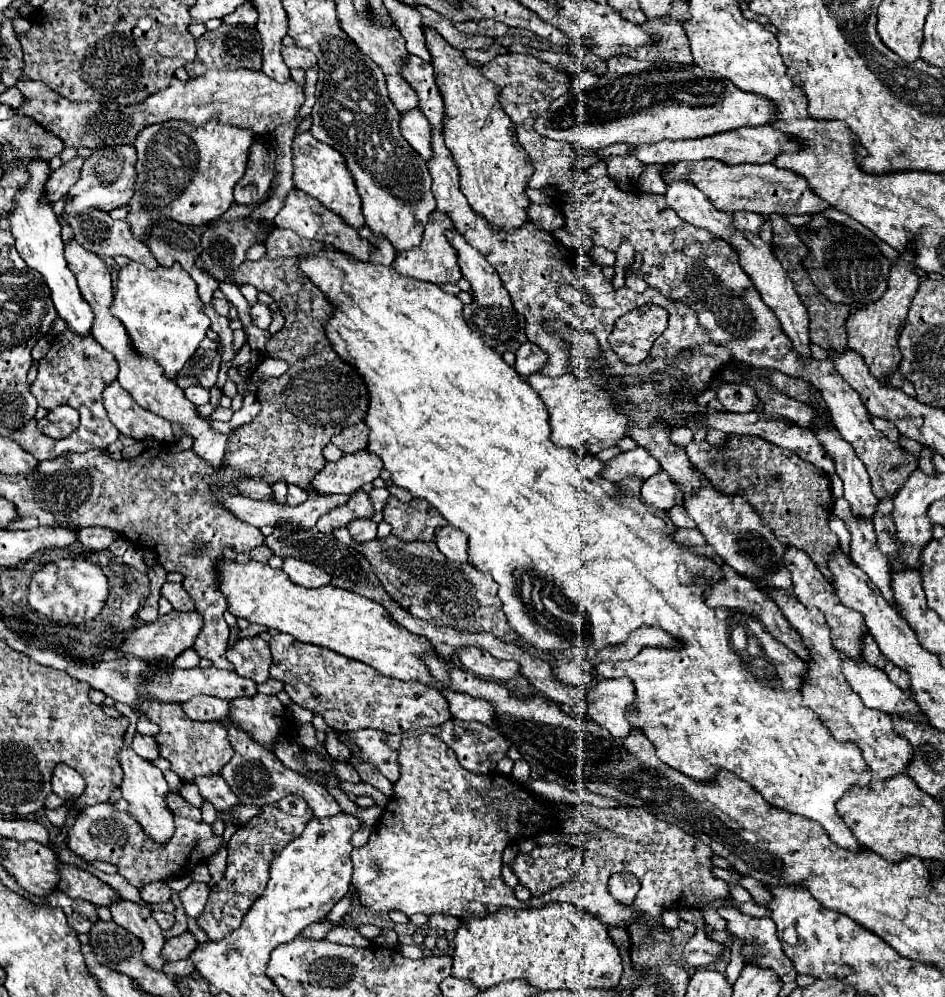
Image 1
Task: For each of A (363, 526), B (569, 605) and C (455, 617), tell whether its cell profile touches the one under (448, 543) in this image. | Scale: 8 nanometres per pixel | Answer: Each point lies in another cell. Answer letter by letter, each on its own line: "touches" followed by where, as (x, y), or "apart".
A: apart
B: touches (467, 539)
C: touches (446, 558)

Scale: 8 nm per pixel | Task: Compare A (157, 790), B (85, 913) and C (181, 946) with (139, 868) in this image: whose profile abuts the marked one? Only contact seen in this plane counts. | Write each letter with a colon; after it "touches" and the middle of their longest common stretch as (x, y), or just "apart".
A: touches (143, 827)
B: apart
C: apart

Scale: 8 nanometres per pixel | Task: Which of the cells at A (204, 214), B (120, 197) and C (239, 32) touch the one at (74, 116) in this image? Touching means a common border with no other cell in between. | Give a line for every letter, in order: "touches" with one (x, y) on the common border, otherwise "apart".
A: touches (197, 125)
B: touches (115, 145)
C: touches (226, 68)

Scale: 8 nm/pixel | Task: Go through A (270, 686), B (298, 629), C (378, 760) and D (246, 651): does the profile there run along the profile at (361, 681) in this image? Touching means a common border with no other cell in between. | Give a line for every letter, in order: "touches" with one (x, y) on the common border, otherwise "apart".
A: touches (279, 680)
B: touches (357, 660)
C: touches (371, 728)
D: touches (271, 656)

